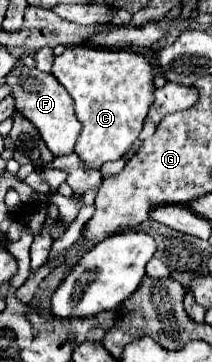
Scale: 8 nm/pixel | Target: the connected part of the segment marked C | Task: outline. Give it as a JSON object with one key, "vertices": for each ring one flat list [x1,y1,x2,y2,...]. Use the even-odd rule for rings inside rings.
{"vertices":[[71,45,53,59,53,75,67,89,75,101,75,115,83,129,79,133,75,155,87,169,99,169,107,161,121,159,131,145,147,117,153,99,153,65,127,49,91,49,85,45]]}

